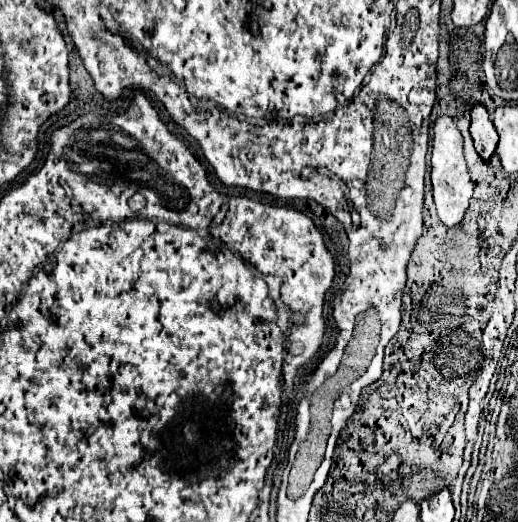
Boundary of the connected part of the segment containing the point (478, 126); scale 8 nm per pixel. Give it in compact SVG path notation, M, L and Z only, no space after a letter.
M475 105L471 109L471 129L469 129L471 137L473 137L473 145L475 151L479 153L479 157L483 161L489 161L489 157L493 155L495 147L497 147L497 131L489 119L489 113L485 111L483 105Z

